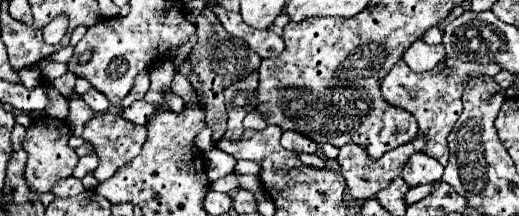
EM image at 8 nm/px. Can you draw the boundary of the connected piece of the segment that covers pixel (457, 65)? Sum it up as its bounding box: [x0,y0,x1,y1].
[382,59,502,165]

